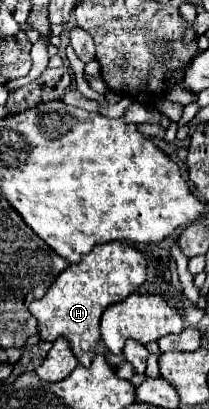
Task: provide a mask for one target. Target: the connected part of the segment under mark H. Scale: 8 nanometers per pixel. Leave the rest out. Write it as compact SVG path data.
M122 241L98 245L88 255L84 255L80 263L70 265L66 271L62 271L58 279L52 283L50 291L40 301L30 303L30 313L38 321L40 339L44 341L56 339L52 349L48 351L46 361L38 367L38 377L42 381L56 383L66 379L76 369L78 361L80 365L88 367L96 355L108 355L108 349L100 337L100 317L108 305L118 303L128 295L136 293L144 281L146 281L146 257L138 249Z

